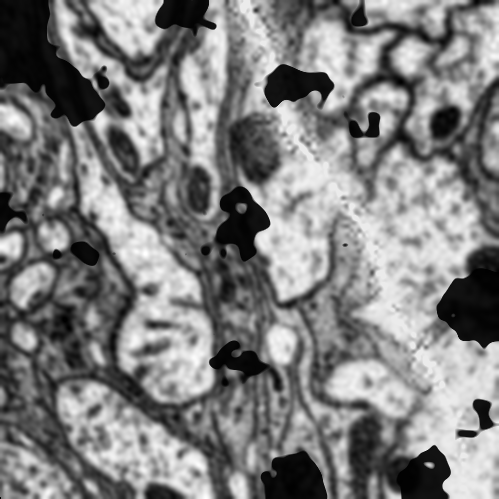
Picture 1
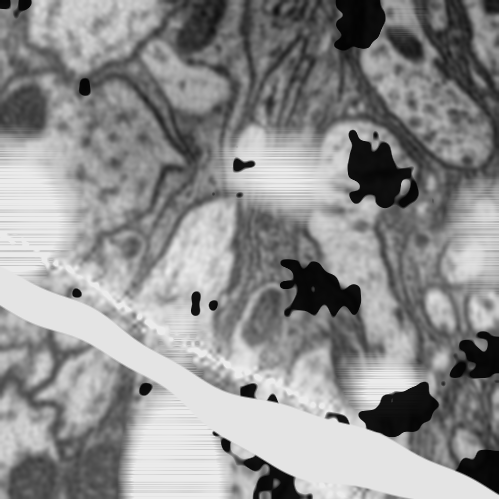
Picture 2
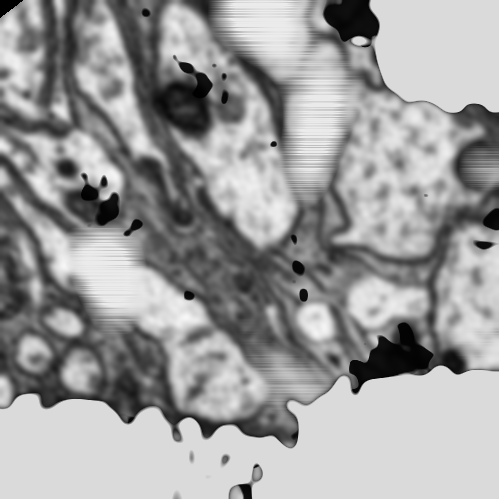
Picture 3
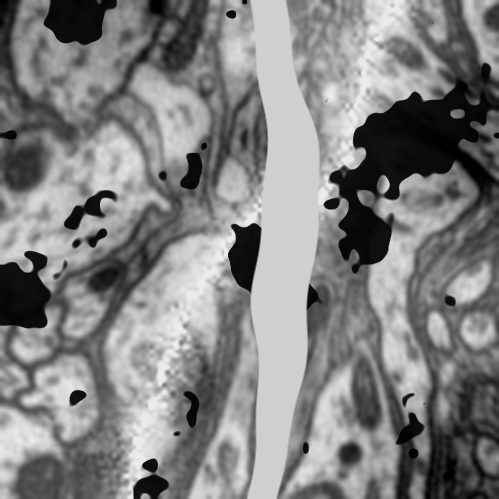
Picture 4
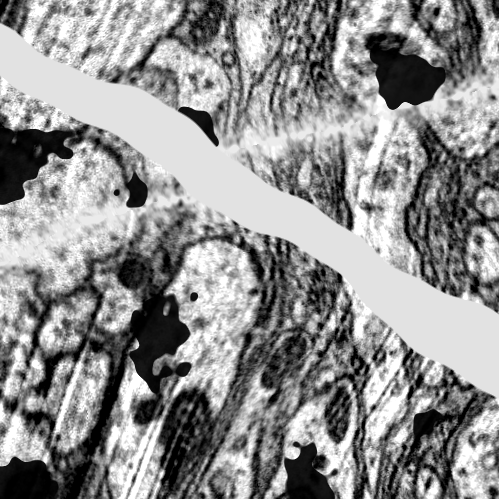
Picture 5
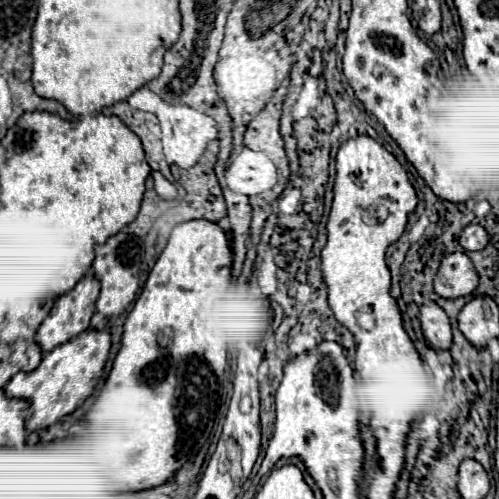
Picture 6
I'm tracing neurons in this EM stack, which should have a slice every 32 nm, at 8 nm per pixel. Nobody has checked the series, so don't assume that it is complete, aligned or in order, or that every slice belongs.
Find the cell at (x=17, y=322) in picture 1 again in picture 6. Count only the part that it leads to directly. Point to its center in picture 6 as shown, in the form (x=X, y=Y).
(x=474, y=239)

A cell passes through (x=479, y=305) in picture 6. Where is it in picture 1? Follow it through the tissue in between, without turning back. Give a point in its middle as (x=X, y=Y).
(x=5, y=252)

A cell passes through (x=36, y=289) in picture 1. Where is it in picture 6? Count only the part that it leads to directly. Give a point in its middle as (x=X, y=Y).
(x=456, y=278)

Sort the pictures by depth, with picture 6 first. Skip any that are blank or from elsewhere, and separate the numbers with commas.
6, 5, 4, 3, 2, 1

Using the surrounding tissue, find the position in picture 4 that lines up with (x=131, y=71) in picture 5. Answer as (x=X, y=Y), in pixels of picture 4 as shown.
(x=115, y=97)

